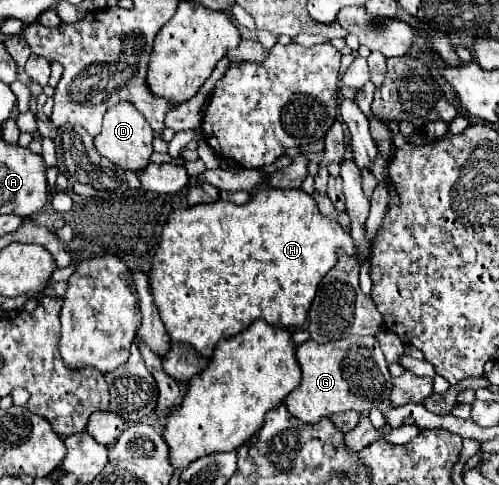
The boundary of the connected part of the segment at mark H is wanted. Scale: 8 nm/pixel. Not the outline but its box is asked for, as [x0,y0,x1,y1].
[149,189,349,357]

